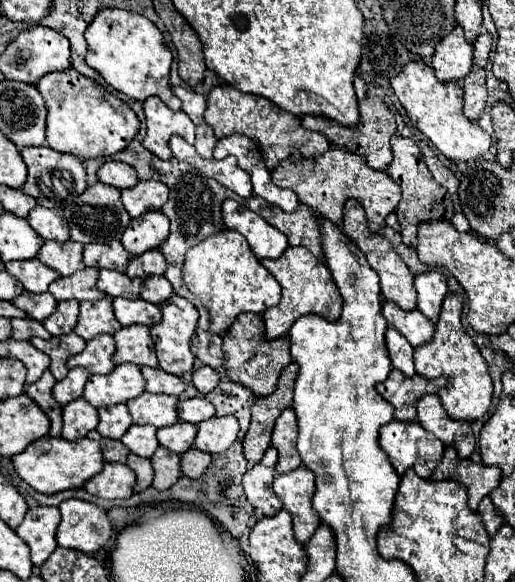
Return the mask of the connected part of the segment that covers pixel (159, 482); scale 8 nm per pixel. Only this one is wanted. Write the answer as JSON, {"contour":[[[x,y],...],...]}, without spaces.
{"contour":[[[159,446],[155,454],[151,456],[151,464],[155,470],[153,478],[153,488],[157,490],[167,490],[171,488],[179,478],[181,478],[181,468],[179,468],[179,454]]]}

